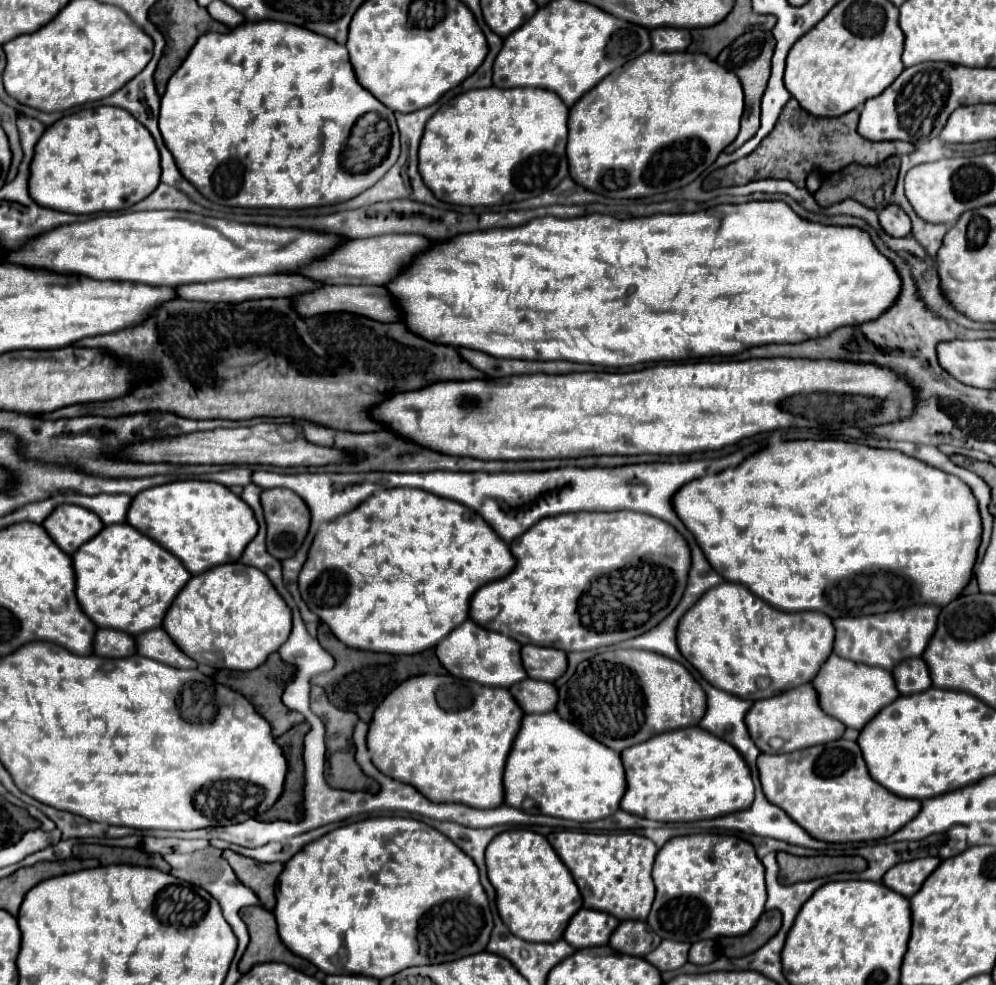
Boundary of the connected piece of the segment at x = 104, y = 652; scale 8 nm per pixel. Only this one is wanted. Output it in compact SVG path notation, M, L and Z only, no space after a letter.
M98 628L94 636L94 654L104 658L126 658L136 654L136 644L126 632Z

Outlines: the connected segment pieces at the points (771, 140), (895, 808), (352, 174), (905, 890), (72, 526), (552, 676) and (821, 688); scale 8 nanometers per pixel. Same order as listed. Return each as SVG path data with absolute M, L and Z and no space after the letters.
M790 98L782 108L778 124L762 140L762 144L754 150L754 180L774 178L774 180L790 180L798 188L806 186L808 174L820 172L822 176L830 172L838 172L852 162L858 164L880 164L890 156L912 154L916 148L910 142L870 142L864 140L858 132L858 110L852 110L838 118L816 118L800 108L800 104Z
M844 738L790 754L760 754L756 766L764 796L822 842L880 840L894 834L920 812L918 800L900 798L874 782L858 744Z
M244 22L236 26L230 34L204 34L198 38L182 66L168 80L166 92L162 96L160 108L160 132L170 148L178 170L202 196L222 206L240 206L240 208L284 208L284 210L300 210L300 208L316 208L316 206L332 206L338 202L346 202L364 190L368 190L374 182L378 182L398 160L400 156L400 132L396 126L394 112L374 100L374 96L362 88L354 76L352 64L348 60L346 46L314 34L310 30L290 26L284 22Z
M934 856L896 864L894 868L890 868L884 874L882 884L886 884L886 888L894 888L894 892L910 898L922 888L924 880L936 870L938 864L940 864L940 858L934 858Z
M76 504L56 506L42 526L66 554L74 554L84 542L94 538L104 528L102 520L98 520L94 512Z
M528 644L528 646L522 646L522 664L528 678L554 682L566 672L568 660L566 660L566 652Z
M830 654L826 664L822 664L818 676L812 680L814 688L818 688L818 704L828 716L838 718L846 728L862 730L866 722L870 722L884 706L898 698L898 690L894 686L894 678L884 668L870 668L868 664L854 664L852 660Z

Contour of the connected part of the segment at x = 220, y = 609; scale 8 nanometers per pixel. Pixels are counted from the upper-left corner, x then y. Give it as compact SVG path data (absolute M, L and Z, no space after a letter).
M232 562L192 576L190 584L174 598L162 628L198 664L246 672L264 664L286 642L292 630L292 614L258 568Z

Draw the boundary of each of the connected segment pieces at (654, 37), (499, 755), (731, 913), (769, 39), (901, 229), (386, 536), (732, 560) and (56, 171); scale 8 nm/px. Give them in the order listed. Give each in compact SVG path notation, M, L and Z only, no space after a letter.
M654 28L650 40L654 52L684 52L690 46L690 32L684 28Z
M422 674L422 676L412 676L406 682L400 682L390 696L386 696L386 700L382 700L382 704L378 704L378 708L372 714L370 720L370 732L366 738L366 746L370 748L370 760L374 760L374 766L394 778L394 780L402 780L406 784L414 784L414 788L418 788L428 800L434 802L458 802L458 804L470 804L472 808L496 808L498 804L504 802L504 788L502 788L502 774L504 774L504 762L510 754L512 748L512 740L516 738L518 730L520 730L520 720L522 720L524 712L522 708L518 708L516 700L510 696L510 692L506 688L492 688L492 686L482 686L482 684L474 684L470 680L460 680L454 678L450 674L446 676L438 676L438 674Z
M692 834L668 840L652 868L656 900L648 924L660 938L698 942L746 934L764 912L764 866L750 842L726 834Z
M750 30L744 36L736 38L728 48L724 48L720 52L720 56L716 58L716 62L724 68L728 68L730 72L734 72L744 88L744 98L746 98L746 108L744 108L744 116L742 116L742 128L738 138L724 150L724 152L734 152L734 148L740 148L746 140L750 140L758 128L760 128L760 100L762 94L766 90L768 78L770 78L770 58L774 54L774 36L768 30Z
M894 204L886 206L878 214L878 218L880 218L880 226L886 234L890 234L894 238L904 238L910 234L910 218L898 206L894 206Z
M386 488L378 490L372 498L364 500L358 508L350 510L346 516L340 516L338 520L332 520L326 524L326 528L318 530L318 536L314 536L314 542L310 546L306 564L298 576L298 588L308 604L308 608L332 630L332 634L346 644L348 648L358 650L370 650L370 652L386 652L386 654L418 654L428 648L434 648L442 638L446 638L458 624L462 624L468 618L468 604L472 594L494 580L500 580L502 576L508 576L514 570L514 556L504 540L500 540L494 530L470 508L448 500L440 496L432 496L430 492L424 492L420 488Z
M788 440L770 444L752 456L748 456L742 464L724 470L722 474L710 474L690 484L684 484L674 494L674 512L676 516L690 528L698 546L702 548L710 566L728 582L740 582L754 596L762 598L766 604L784 610L784 612L802 612L816 610L826 616L866 616L888 612L896 608L906 608L912 604L936 604L946 606L954 598L958 598L960 590L972 576L976 550L980 544L980 514L978 504L970 488L956 476L946 474L938 468L932 468L912 456L906 456L896 450L880 450L864 444L844 442L844 440Z
M116 106L88 108L88 110L68 114L68 116L60 118L58 122L54 122L52 126L46 128L46 132L42 134L42 138L38 140L36 150L34 150L34 160L30 164L30 180L28 180L28 184L30 184L30 196L34 196L34 200L38 200L44 208L58 208L60 212L70 212L70 214L92 214L92 212L124 210L124 208L134 206L138 200L144 200L160 184L160 154L158 154L158 148L156 148L154 138L150 136L150 132L134 116L130 116L130 112L126 112L124 108L116 108Z

